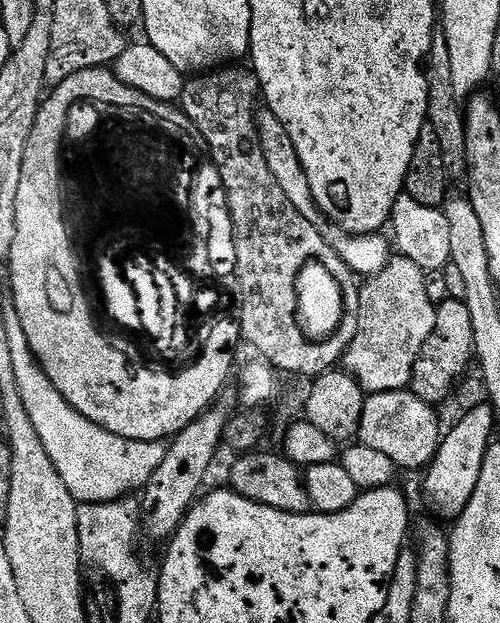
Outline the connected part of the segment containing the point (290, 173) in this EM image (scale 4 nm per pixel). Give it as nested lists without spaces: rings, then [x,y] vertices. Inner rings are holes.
[[[258,111],[257,133],[259,142],[263,146],[263,158],[267,158],[267,166],[271,169],[275,182],[279,182],[283,194],[287,194],[291,206],[295,206],[295,210],[299,210],[299,214],[303,214],[303,218],[307,218],[307,222],[311,222],[311,226],[315,226],[315,230],[319,230],[319,234],[323,234],[323,238],[336,250],[339,258],[343,258],[343,262],[347,262],[349,269],[361,278],[374,276],[384,270],[387,262],[391,259],[390,241],[388,239],[385,241],[384,235],[381,234],[368,236],[346,234],[340,228],[330,224],[329,219],[321,213],[311,194],[311,182],[307,182],[303,162],[299,162],[299,150],[295,150],[295,142],[291,142],[291,134],[287,134],[283,122],[279,122],[279,118],[275,118],[275,114],[271,111]]]

